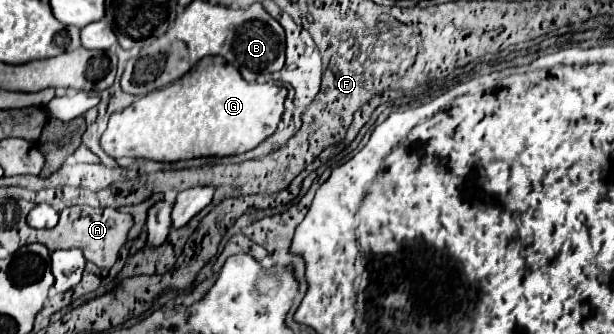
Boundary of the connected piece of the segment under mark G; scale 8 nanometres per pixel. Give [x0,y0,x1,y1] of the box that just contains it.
[101,56,285,162]

